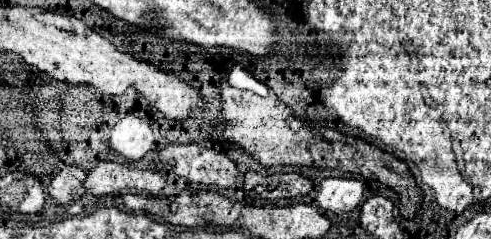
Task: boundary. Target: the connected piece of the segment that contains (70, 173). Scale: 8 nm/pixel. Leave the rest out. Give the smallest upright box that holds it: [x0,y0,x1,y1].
[49,166,87,204]

